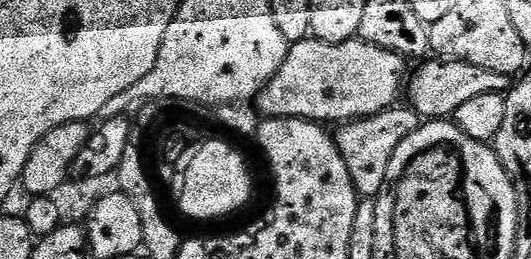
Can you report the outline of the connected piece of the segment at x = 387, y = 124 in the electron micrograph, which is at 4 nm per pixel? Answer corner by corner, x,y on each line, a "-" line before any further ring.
395,107
385,109
384,112
371,117
361,117
359,121
347,121
337,126
338,133
333,134
333,139
338,144
340,155
344,155
348,175
352,175
352,183
359,198
377,198
384,187
384,179
388,175
388,163
392,163
392,155
396,155
400,143
404,143
408,135
412,135
423,124
423,118
419,117
414,109

